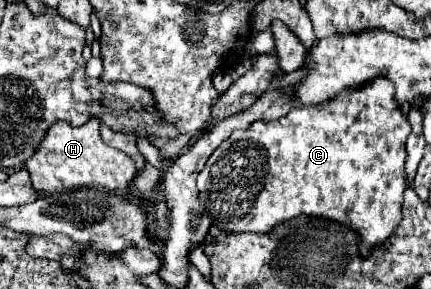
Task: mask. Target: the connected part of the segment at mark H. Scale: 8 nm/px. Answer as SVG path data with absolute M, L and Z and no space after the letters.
M90 118L84 126L70 126L68 122L56 122L44 142L38 146L36 154L26 162L26 168L32 178L32 186L44 194L54 192L70 192L80 188L104 188L112 192L128 194L134 176L136 166L134 162L122 152L112 146L106 146L100 138L100 120Z

